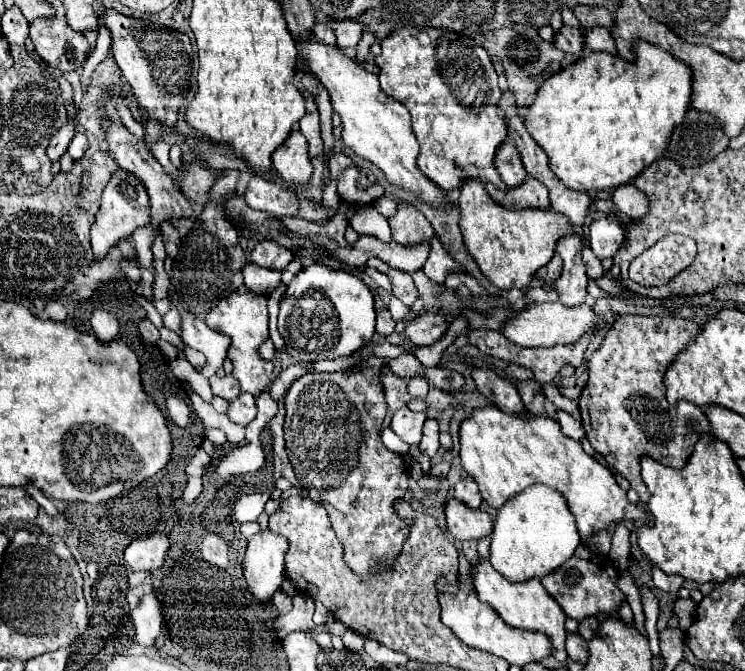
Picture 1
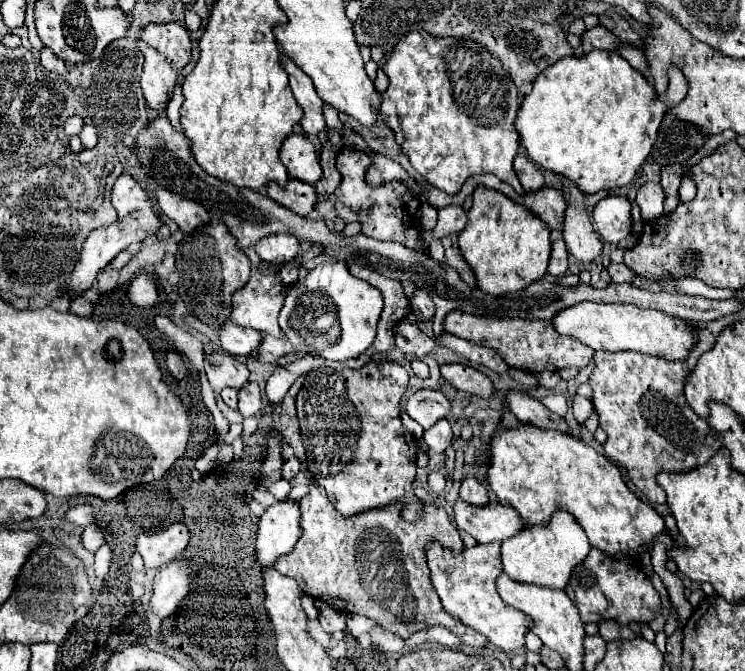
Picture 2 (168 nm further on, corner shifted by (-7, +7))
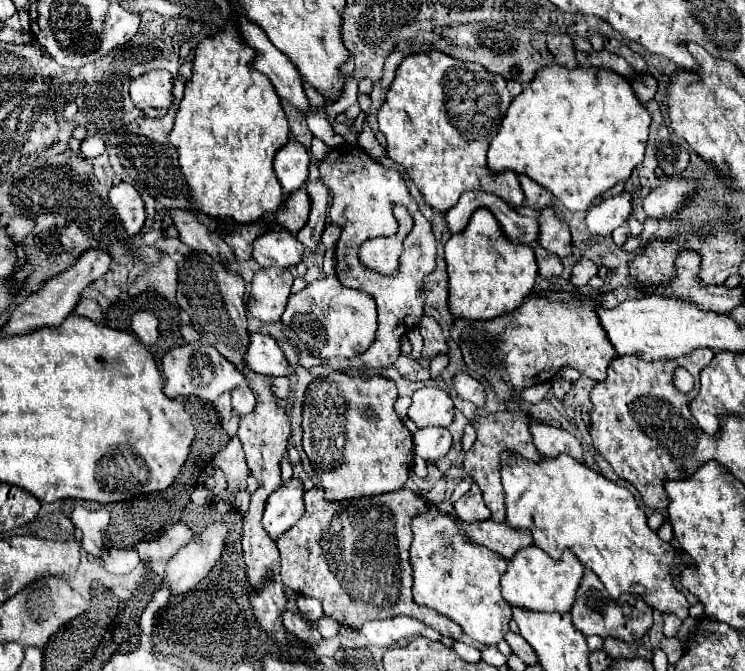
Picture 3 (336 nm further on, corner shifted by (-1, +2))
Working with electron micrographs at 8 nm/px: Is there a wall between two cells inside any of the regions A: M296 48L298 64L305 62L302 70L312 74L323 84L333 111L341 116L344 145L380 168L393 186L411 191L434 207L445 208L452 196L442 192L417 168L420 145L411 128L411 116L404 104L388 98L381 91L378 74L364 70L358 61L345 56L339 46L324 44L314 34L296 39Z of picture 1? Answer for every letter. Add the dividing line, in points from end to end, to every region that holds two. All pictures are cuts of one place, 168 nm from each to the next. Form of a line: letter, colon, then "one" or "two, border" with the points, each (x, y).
A: one

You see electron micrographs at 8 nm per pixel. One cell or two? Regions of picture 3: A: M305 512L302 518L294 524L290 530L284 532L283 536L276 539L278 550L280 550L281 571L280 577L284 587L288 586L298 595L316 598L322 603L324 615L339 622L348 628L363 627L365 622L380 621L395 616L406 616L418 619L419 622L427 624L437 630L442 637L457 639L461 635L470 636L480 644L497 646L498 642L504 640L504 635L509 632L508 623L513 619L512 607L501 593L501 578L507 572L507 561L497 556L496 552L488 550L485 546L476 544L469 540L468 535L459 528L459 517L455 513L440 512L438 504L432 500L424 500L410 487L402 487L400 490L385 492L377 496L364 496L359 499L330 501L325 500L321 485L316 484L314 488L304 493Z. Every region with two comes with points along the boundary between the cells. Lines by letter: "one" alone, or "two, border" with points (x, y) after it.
A: two, border (427, 501), (426, 508), (410, 522), (411, 594), (417, 603), (446, 615), (465, 633)

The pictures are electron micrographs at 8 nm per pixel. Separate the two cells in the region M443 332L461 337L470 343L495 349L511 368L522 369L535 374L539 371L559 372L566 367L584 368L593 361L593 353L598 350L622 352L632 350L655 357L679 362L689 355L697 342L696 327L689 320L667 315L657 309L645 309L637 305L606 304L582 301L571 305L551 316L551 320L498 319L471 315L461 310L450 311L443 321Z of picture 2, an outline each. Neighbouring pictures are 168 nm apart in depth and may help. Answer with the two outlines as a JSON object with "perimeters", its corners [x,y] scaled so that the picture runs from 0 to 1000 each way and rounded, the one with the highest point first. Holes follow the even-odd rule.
{"perimeters":[[[[781,449],[745,466],[737,477],[750,499],[769,502],[799,523],[835,525],[848,522],[911,539],[925,529],[936,510],[934,487],[925,477],[895,469],[882,461],[855,455],[813,453]]],[[[619,462],[604,463],[595,478],[595,495],[619,502],[631,511],[664,520],[686,548],[718,557],[723,553],[750,554],[760,547],[784,548],[796,538],[799,522],[769,502],[750,499],[737,477],[668,475],[632,469]]]]}

